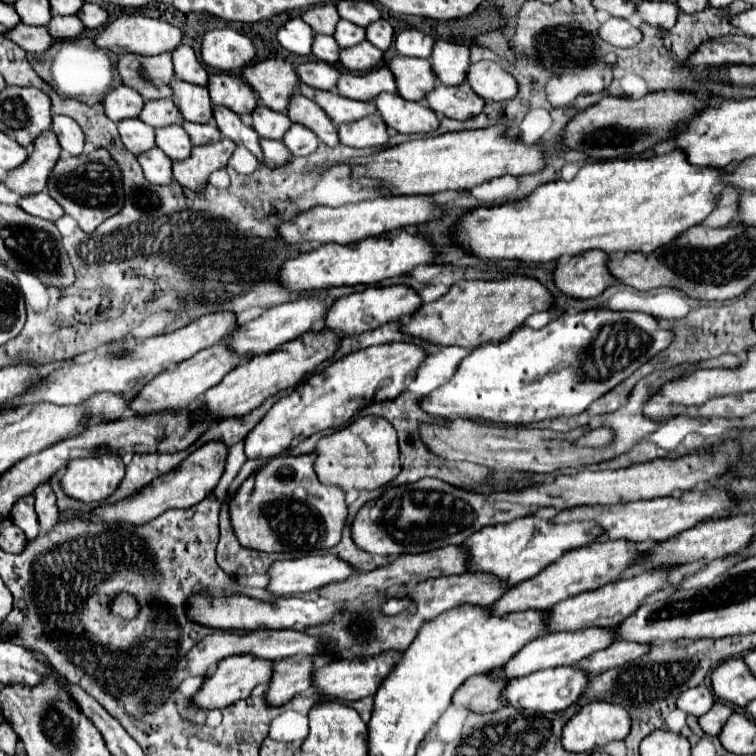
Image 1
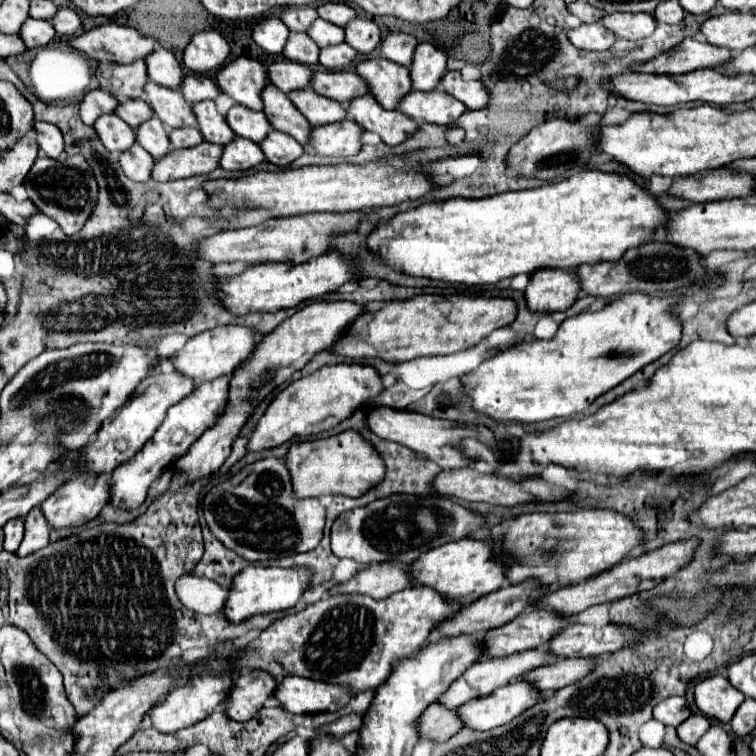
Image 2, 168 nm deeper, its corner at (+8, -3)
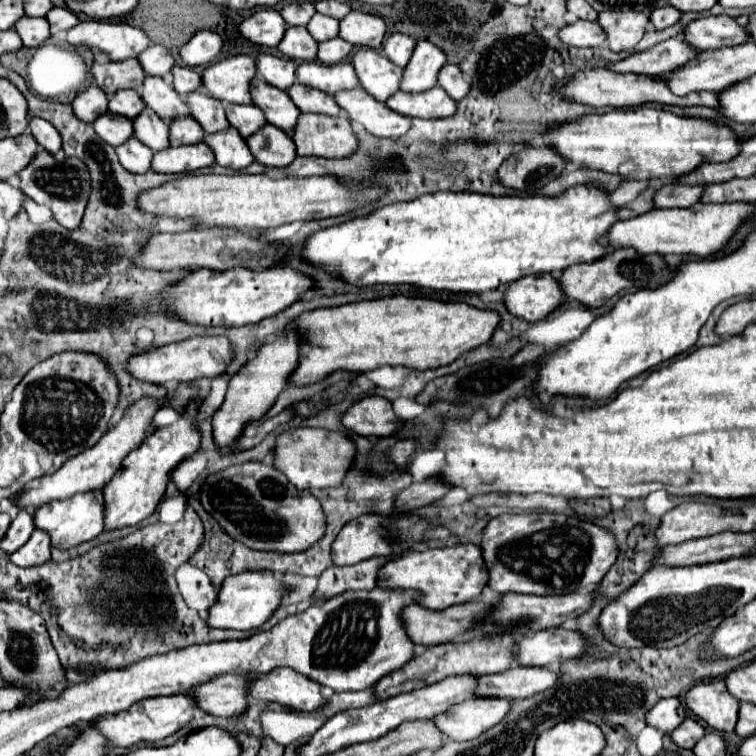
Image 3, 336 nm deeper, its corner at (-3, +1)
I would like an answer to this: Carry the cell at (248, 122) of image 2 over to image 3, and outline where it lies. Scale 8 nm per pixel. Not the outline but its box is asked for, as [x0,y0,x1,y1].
[224,102,266,138]

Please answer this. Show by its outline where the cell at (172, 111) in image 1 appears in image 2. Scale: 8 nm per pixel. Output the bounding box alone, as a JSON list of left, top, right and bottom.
[115,98,153,128]

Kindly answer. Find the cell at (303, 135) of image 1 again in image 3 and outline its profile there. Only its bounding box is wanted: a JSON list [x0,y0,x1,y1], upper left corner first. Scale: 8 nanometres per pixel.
[246,124,298,168]

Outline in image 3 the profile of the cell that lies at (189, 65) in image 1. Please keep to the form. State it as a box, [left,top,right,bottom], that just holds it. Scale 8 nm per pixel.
[138,44,174,76]

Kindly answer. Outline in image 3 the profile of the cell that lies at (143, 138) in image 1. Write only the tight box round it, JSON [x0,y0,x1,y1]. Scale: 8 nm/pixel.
[94,112,132,146]

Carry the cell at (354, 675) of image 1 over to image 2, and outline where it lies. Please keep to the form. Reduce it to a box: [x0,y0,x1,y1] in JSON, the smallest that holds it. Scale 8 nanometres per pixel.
[273,676,351,714]

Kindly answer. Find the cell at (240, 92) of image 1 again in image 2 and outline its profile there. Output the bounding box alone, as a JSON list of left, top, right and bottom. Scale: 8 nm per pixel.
[179,74,219,102]

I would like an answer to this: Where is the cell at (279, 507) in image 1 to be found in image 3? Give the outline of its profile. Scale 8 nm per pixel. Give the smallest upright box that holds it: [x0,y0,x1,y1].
[200,462,326,552]

